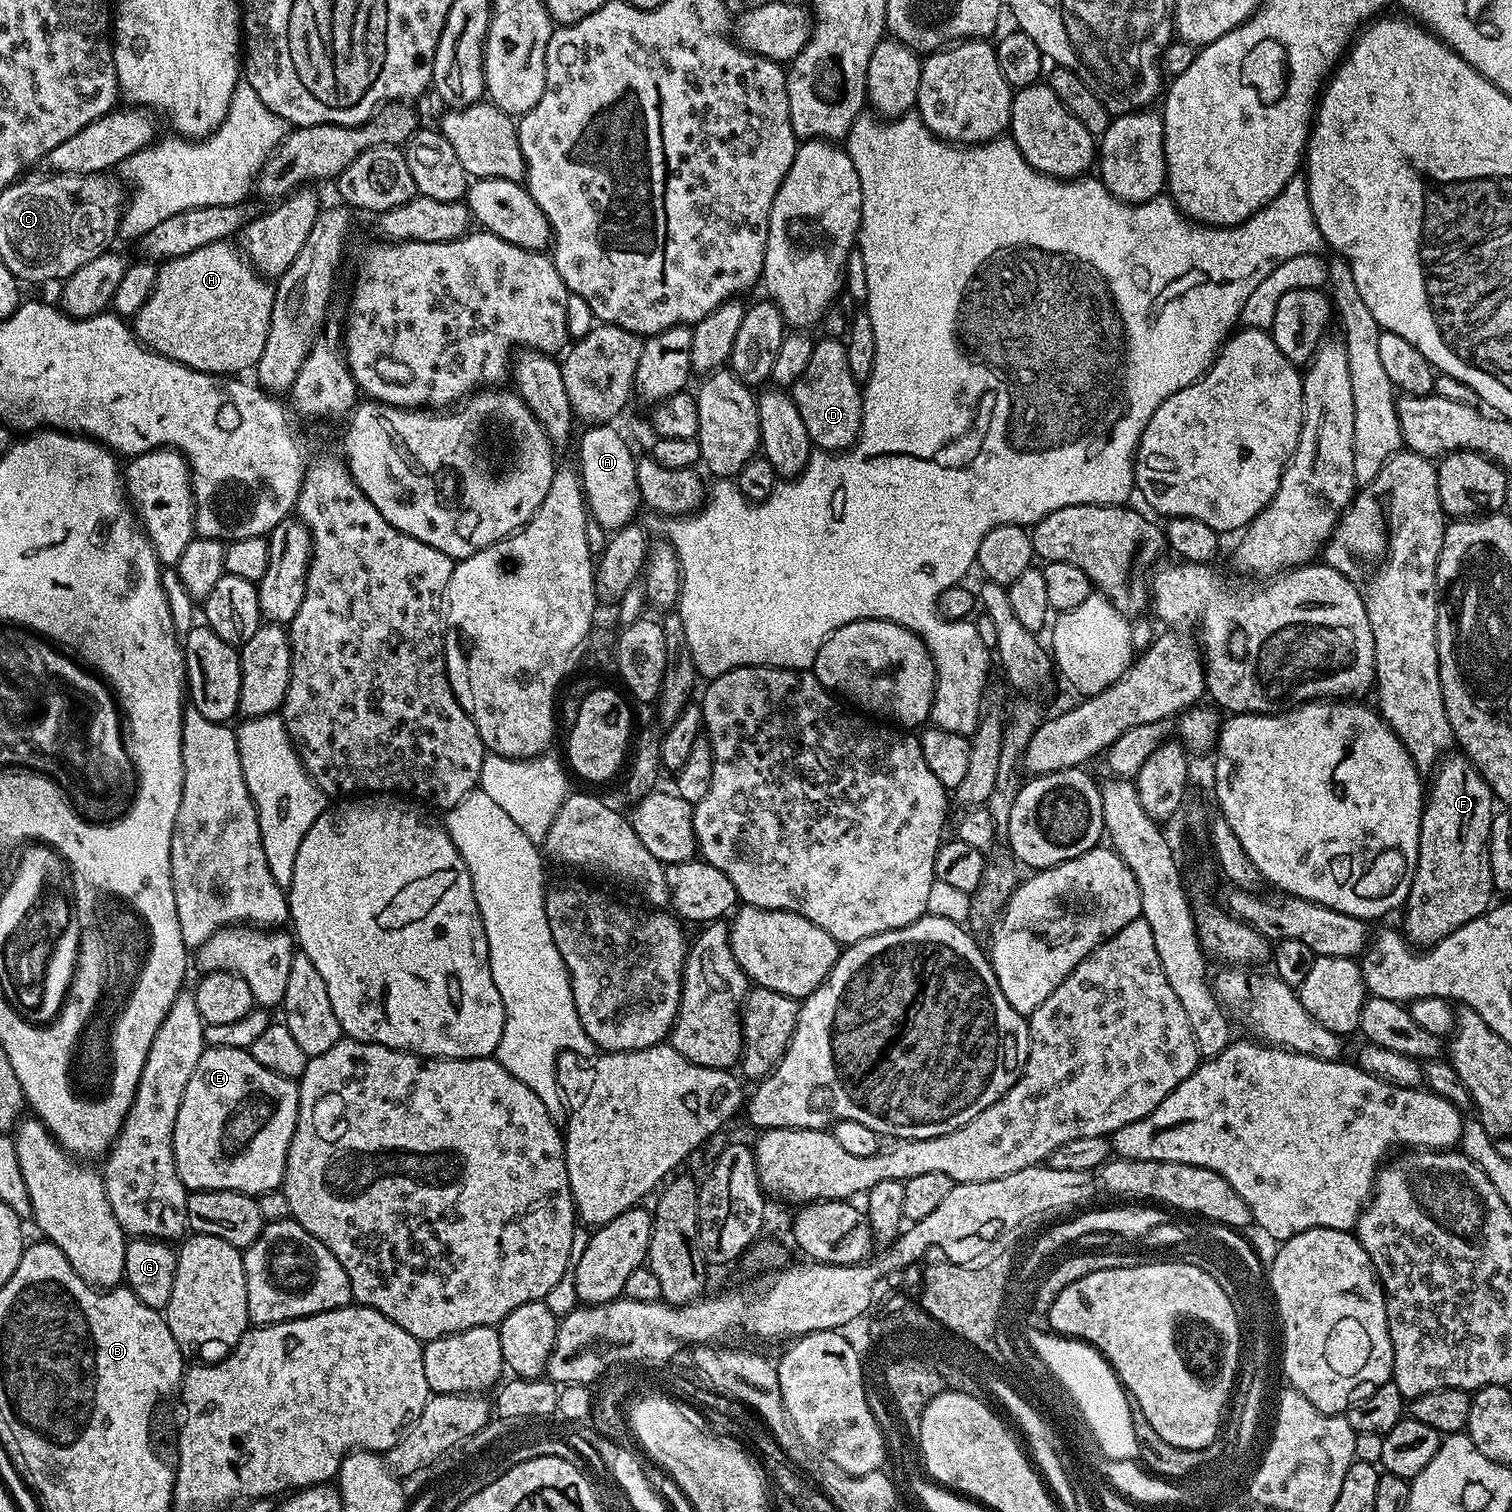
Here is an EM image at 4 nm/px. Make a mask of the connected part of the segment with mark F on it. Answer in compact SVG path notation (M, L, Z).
M1462 754L1445 757L1433 778L1420 819L1414 881L1402 914L1405 939L1418 948L1432 947L1487 912L1496 892L1491 855L1492 819L1496 813L1492 788Z

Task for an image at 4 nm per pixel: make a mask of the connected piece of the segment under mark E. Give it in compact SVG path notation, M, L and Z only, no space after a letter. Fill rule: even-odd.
M205 1047L202 1058L198 1058L198 1066L194 1066L194 1074L190 1074L190 1082L186 1082L186 1090L182 1094L182 1106L178 1106L178 1118L174 1122L174 1162L176 1163L176 1169L178 1170L178 1178L184 1184L185 1188L192 1192L203 1192L210 1188L225 1188L231 1192L245 1192L248 1196L254 1196L257 1198L263 1197L263 1192L272 1192L281 1187L284 1182L284 1167L286 1166L286 1154L288 1153L288 1147L290 1146L290 1138L294 1134L294 1126L298 1122L298 1102L300 1101L300 1086L299 1083L290 1078L286 1078L282 1074L274 1074L270 1070L266 1070L266 1066L262 1066L255 1058L253 1058L251 1051L243 1048L210 1048Z

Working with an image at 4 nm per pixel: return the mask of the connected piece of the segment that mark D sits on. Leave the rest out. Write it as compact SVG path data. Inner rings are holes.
M820 338L814 343L814 354L810 363L802 370L802 378L791 385L792 400L802 414L806 434L810 434L813 445L825 452L842 452L860 438L860 427L864 417L862 388L850 372L845 341L840 338Z

